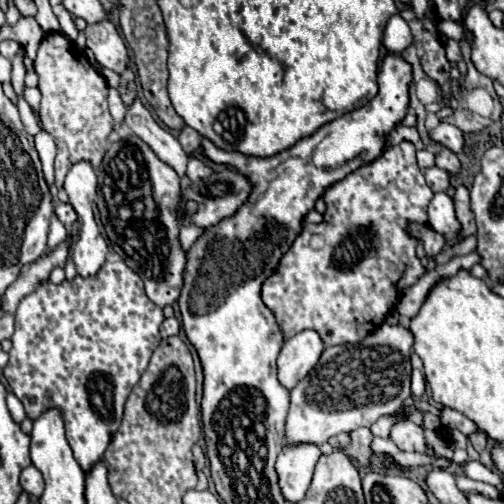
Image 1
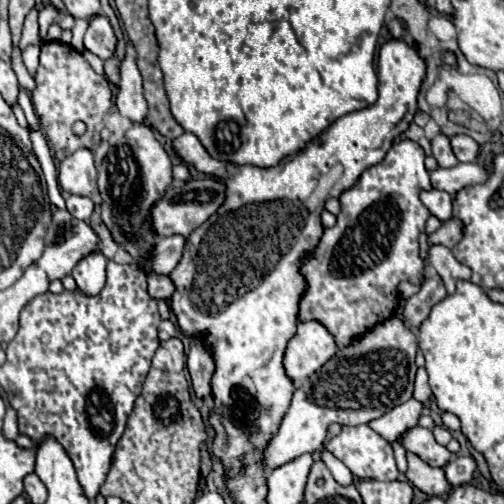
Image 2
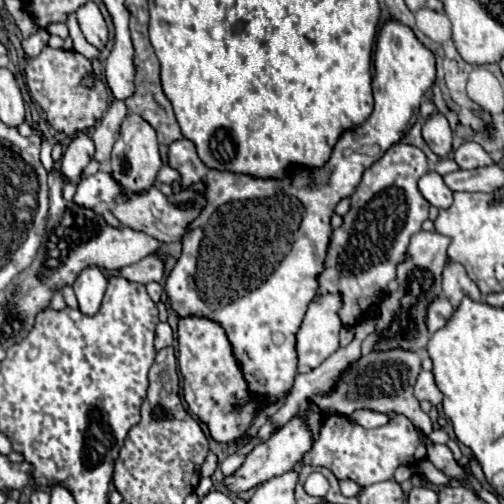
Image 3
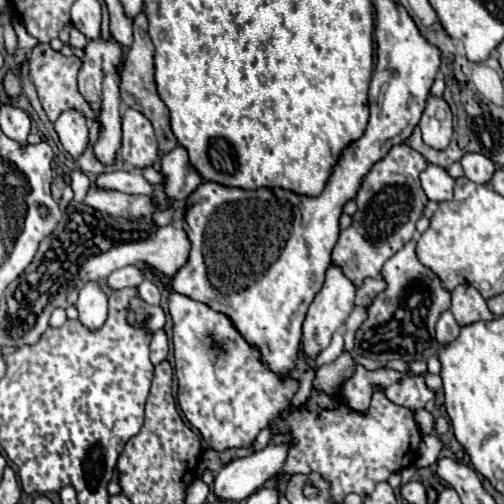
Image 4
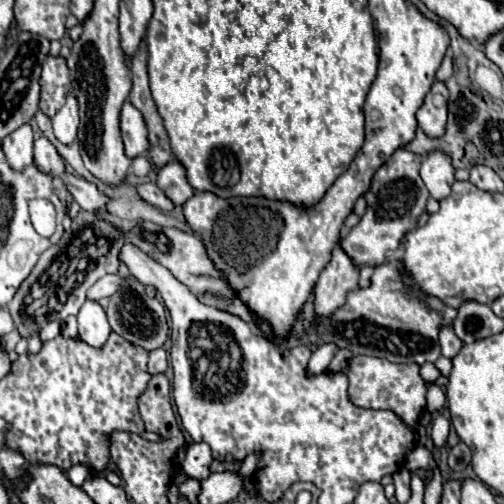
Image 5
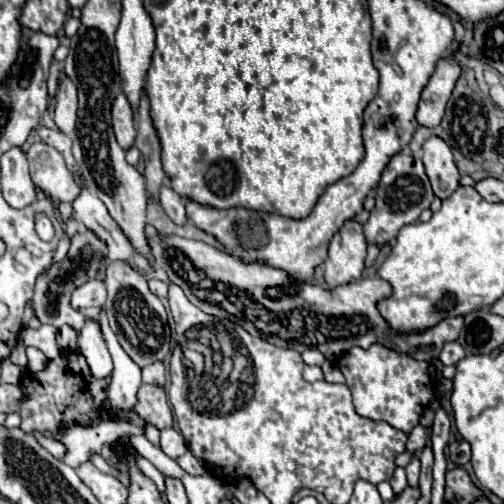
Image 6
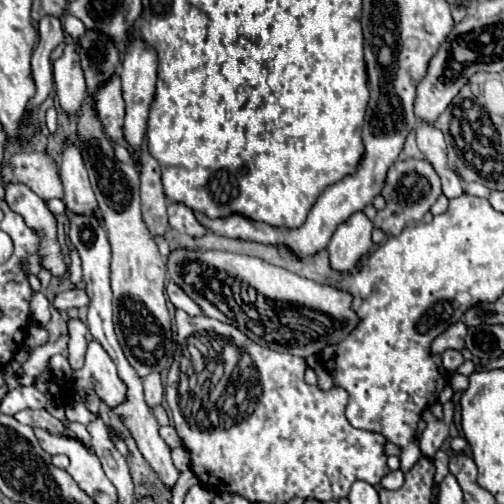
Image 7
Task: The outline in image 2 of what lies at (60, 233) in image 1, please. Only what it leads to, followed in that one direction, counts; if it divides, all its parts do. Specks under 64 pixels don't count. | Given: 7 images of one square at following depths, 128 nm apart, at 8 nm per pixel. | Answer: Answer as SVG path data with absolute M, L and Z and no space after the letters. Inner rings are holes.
M32 132L30 134L32 138L32 146L34 146L34 154L44 170L44 176L46 176L46 182L48 182L48 194L50 194L50 202L56 204L56 206L64 206L64 198L60 194L60 186L58 186L58 174L56 174L56 166L54 166L54 160L52 160L52 154L50 154L50 148L48 148L48 142L44 138L42 132Z

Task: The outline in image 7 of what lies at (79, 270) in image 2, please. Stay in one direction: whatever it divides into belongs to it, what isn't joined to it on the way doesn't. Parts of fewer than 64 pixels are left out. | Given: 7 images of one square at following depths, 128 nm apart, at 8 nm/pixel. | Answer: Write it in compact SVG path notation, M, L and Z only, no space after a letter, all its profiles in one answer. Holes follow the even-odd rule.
M92 340L86 352L86 364L74 372L69 380L68 390L80 391L92 388L100 400L110 408L116 408L126 402L126 384L120 380L118 370L104 348Z

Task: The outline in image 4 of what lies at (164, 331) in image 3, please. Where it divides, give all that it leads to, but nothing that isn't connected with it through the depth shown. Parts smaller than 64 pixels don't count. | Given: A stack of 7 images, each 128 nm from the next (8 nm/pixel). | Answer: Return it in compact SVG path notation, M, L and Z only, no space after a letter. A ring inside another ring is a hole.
M160 330L152 336L150 360L152 360L152 364L160 364L166 360L166 356L168 356L168 340L166 340L166 332Z

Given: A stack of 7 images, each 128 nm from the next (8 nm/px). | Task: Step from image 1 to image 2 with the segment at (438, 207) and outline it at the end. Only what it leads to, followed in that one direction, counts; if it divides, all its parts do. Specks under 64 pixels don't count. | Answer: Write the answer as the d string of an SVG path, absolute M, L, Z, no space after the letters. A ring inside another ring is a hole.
M432 188L432 190L422 190L420 194L424 206L438 218L438 220L450 220L452 218L452 196L444 190Z

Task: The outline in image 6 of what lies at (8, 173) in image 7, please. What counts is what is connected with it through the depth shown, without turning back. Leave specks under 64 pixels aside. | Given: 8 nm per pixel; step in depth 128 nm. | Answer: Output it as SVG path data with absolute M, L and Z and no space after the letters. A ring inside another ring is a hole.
M32 144L26 152L30 164L30 176L36 188L40 188L46 196L58 202L72 202L80 188L76 188L76 180L72 180L72 172L66 168L64 158L48 144Z

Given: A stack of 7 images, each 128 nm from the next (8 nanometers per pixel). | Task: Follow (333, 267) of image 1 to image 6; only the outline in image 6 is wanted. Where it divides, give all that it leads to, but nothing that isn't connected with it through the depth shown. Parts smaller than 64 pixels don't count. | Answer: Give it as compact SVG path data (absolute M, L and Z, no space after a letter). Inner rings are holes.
M396 154L390 164L386 166L386 170L382 172L380 184L376 188L376 206L370 212L368 222L364 224L364 234L368 242L374 242L378 246L386 244L386 242L394 242L396 234L402 226L406 224L414 224L418 222L422 210L430 208L434 200L434 190L430 186L430 180L424 172L424 164L420 158L414 158L412 154Z

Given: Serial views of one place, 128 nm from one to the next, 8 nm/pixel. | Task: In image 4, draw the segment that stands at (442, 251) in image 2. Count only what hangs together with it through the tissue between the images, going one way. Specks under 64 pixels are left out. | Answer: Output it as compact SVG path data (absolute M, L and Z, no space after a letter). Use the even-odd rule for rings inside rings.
M460 284L452 290L452 308L456 322L460 326L470 326L480 320L492 320L492 312L486 306L486 300L470 284Z

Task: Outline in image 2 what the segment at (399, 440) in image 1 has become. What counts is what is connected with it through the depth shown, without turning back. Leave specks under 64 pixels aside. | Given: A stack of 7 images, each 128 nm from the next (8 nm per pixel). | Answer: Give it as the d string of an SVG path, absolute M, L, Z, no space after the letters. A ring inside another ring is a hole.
M414 426L414 428L410 428L410 430L404 434L402 446L404 446L408 452L418 454L418 456L420 456L424 462L428 462L430 466L442 468L442 466L448 464L448 458L450 458L450 450L434 440L432 430L426 430L426 428L420 428L420 426Z

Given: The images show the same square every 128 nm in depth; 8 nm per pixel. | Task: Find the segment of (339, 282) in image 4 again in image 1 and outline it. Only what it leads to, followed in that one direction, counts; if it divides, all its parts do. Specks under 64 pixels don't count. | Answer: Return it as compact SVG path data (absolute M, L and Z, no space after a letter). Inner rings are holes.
M302 330L284 342L278 356L278 380L292 390L320 360L324 342L316 330Z

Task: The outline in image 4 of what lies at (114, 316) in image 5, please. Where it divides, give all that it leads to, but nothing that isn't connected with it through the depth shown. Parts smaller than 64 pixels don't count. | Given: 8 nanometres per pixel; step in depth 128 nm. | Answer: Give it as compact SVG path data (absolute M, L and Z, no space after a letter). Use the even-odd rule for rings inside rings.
M132 298L130 300L130 306L126 310L128 314L128 324L134 326L134 328L144 328L148 330L150 334L158 332L164 328L164 322L166 322L166 316L164 316L164 310L160 306L152 306L152 304L146 304L142 298Z

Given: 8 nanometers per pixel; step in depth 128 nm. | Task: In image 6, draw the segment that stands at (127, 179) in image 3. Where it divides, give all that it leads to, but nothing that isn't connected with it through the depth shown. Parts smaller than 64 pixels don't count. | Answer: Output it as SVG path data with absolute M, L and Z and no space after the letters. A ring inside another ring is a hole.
M120 92L112 102L112 128L116 134L118 144L128 150L134 144L136 128L134 128L134 114L126 100L126 96Z

